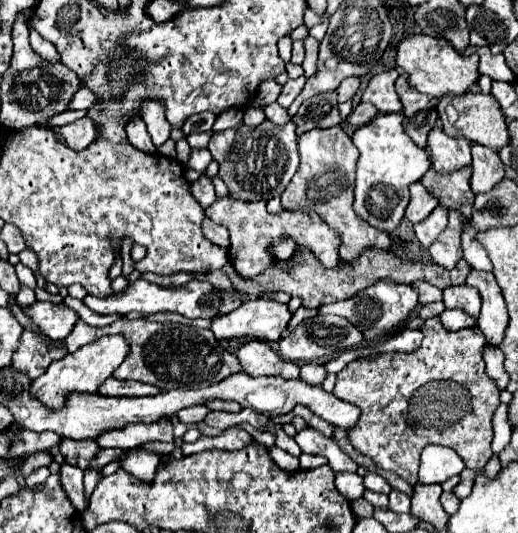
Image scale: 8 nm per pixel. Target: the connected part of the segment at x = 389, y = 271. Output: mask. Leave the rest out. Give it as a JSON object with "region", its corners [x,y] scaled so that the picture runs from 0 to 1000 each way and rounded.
{"region":[[[710,465],[710,469],[703,469],[703,477],[687,492],[676,492],[672,499],[649,499],[649,503],[625,503],[598,473],[591,477],[591,469],[587,469],[587,473],[571,477],[571,499],[556,510],[537,507],[533,492],[525,492],[525,499],[517,499],[502,518],[494,518],[486,525],[467,525],[452,510],[448,495],[436,495],[429,503],[429,510],[444,522],[456,548],[483,552],[490,559],[502,555],[506,548],[552,548],[564,559],[575,555],[583,563],[587,578],[614,578],[622,570],[637,570],[637,567],[649,567],[649,563],[668,563],[668,559],[683,555],[687,548],[718,537],[730,525],[761,525],[761,529],[784,529],[784,533],[799,533],[799,529],[815,525],[815,529],[830,529],[830,533],[846,537],[849,544],[869,540],[869,537],[888,537],[888,533],[896,533],[903,510],[907,510],[907,499],[896,488],[888,488],[873,507],[838,503],[834,495],[792,495],[792,492],[776,492],[757,473]]]}

